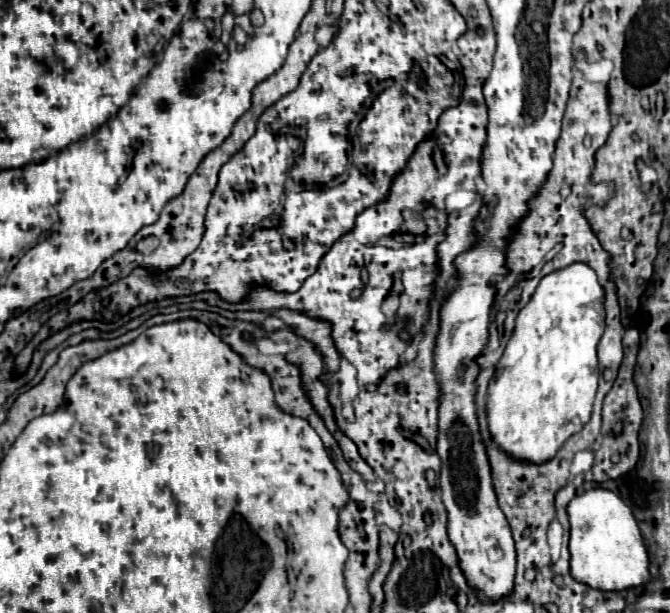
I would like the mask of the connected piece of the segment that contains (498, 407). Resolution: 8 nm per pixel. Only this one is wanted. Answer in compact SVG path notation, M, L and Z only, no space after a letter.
M571 264L563 270L557 270L557 272L551 272L547 274L533 298L529 300L529 304L519 312L517 320L515 320L515 330L513 330L513 336L511 340L507 342L507 348L497 364L497 370L495 370L495 380L489 382L489 390L487 390L487 424L489 424L489 432L491 432L491 438L493 442L505 452L505 454L511 454L511 458L519 458L519 462L547 462L551 460L559 448L563 446L563 442L579 432L587 422L589 422L589 416L591 416L591 406L593 406L593 398L595 398L595 392L597 392L597 380L599 380L599 368L597 368L597 344L603 336L603 330L605 330L605 308L603 308L603 288L599 286L597 282L597 276L595 272L585 266L585 264Z

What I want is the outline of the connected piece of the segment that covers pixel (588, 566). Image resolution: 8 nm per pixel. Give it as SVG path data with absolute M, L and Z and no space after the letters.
M591 488L577 494L569 506L571 576L597 590L627 590L649 582L649 556L632 509L617 494Z

